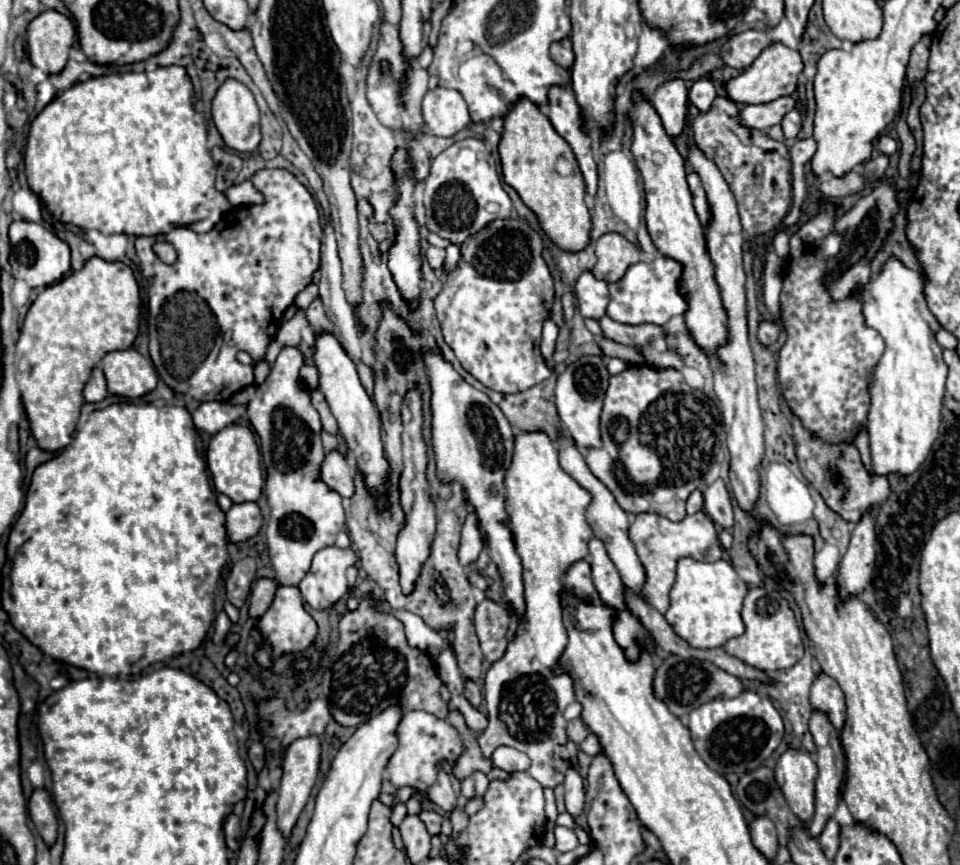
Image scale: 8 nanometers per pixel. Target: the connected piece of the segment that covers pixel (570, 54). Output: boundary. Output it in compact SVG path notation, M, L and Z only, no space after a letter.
M564 38L564 40L560 40L560 42L554 42L554 44L550 46L550 58L552 58L558 66L570 70L572 64L574 64L574 50L572 50L570 38Z

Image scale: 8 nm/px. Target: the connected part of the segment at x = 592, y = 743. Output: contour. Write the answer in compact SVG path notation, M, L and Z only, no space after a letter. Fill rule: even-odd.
M588 734L588 738L586 738L582 744L578 744L578 748L580 748L582 752L590 754L590 756L600 754L600 744L598 744L598 738L596 738L594 734Z

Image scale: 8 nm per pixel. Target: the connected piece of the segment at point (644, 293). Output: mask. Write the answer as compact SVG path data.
M658 256L652 262L638 262L628 268L628 272L622 276L622 280L609 283L609 303L607 315L622 322L622 324L656 324L666 326L672 316L682 316L688 310L688 300L680 292L680 280L682 280L682 264L668 258Z

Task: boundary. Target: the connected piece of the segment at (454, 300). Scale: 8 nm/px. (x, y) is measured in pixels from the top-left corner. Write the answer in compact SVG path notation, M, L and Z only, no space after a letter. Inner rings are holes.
M512 216L510 220L492 222L488 230L468 238L468 242L460 246L460 252L462 258L458 268L448 274L442 292L434 298L444 340L454 350L460 364L486 388L502 394L516 394L532 388L552 374L538 352L542 324L550 316L550 306L554 300L552 276L542 258L542 238L524 218Z

